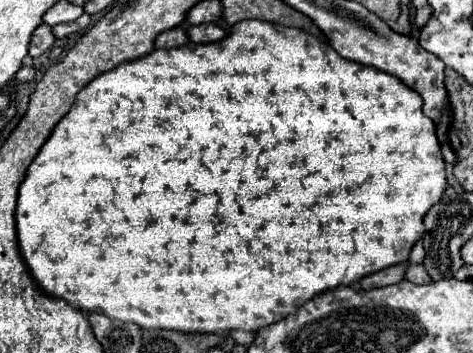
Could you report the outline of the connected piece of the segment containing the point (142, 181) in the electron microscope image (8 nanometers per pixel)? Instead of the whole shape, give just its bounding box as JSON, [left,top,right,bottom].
[16,19,448,333]

